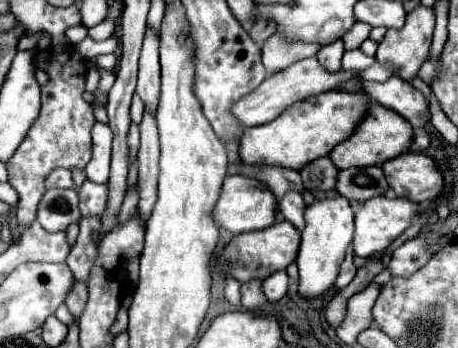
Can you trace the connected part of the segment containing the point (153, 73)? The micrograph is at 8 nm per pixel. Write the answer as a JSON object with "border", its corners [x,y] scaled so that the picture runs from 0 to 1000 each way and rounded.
{"border":[[[319,83],[310,158],[306,158],[306,204],[301,204],[301,250],[297,267],[310,279],[323,319],[341,319],[349,284],[349,175],[345,175],[345,95],[336,83]]]}

